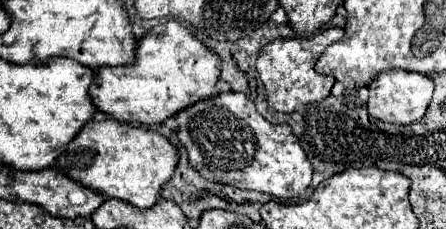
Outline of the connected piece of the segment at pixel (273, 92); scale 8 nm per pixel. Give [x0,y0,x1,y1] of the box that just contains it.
[256,28,344,112]

